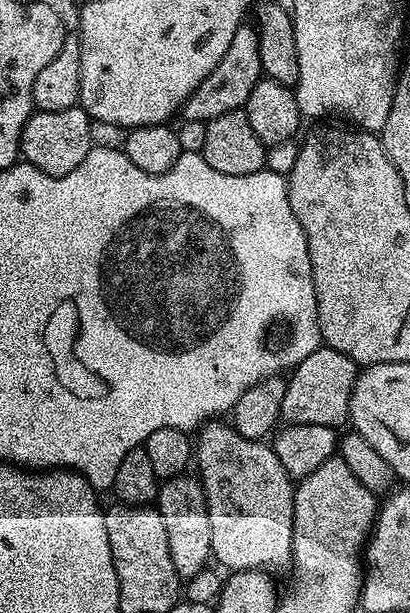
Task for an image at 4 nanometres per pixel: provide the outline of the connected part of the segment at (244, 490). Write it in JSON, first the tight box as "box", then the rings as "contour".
{"box":[196,421,294,573],"contour":[[[210,421],[196,435],[196,467],[200,472],[202,488],[208,505],[208,525],[212,525],[211,556],[219,559],[227,572],[261,571],[275,573],[291,566],[294,540],[294,489],[290,475],[280,465],[273,446],[257,439],[245,439],[226,421]]]}

